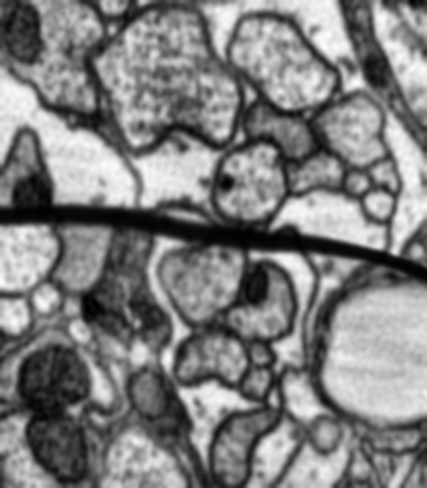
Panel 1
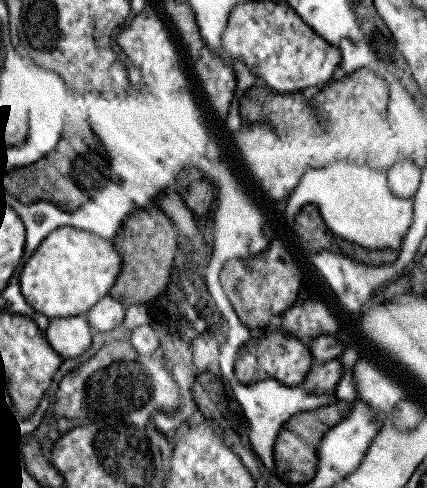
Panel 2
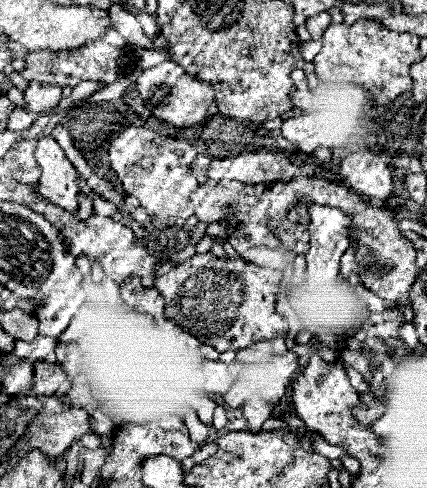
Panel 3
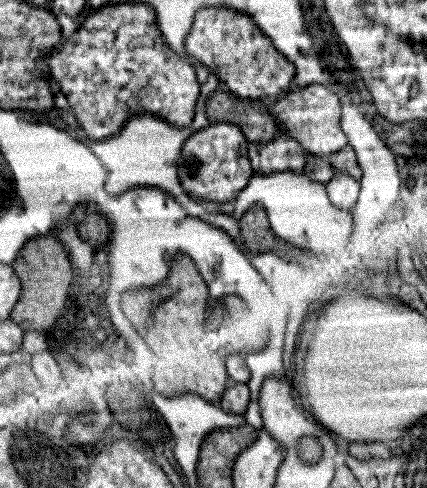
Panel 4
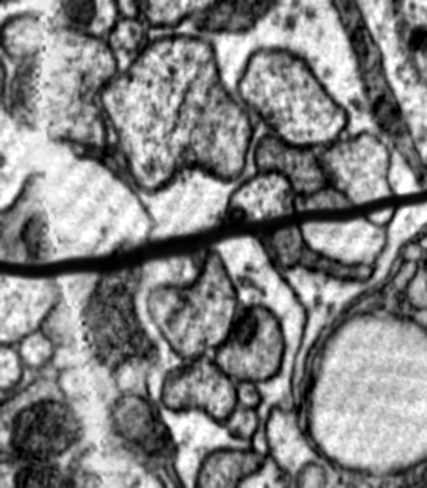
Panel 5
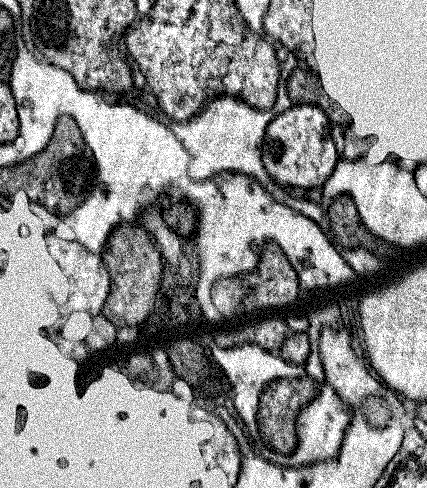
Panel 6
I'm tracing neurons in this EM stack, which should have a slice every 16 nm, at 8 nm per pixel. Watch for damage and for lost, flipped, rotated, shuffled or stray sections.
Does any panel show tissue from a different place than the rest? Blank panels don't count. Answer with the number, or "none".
3

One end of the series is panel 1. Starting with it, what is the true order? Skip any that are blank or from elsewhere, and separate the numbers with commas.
1, 2, 5, 6, 4

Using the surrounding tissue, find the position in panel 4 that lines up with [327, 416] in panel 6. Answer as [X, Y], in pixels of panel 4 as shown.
[263, 458]

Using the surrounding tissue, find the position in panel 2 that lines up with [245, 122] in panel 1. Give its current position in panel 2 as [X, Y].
[240, 107]

